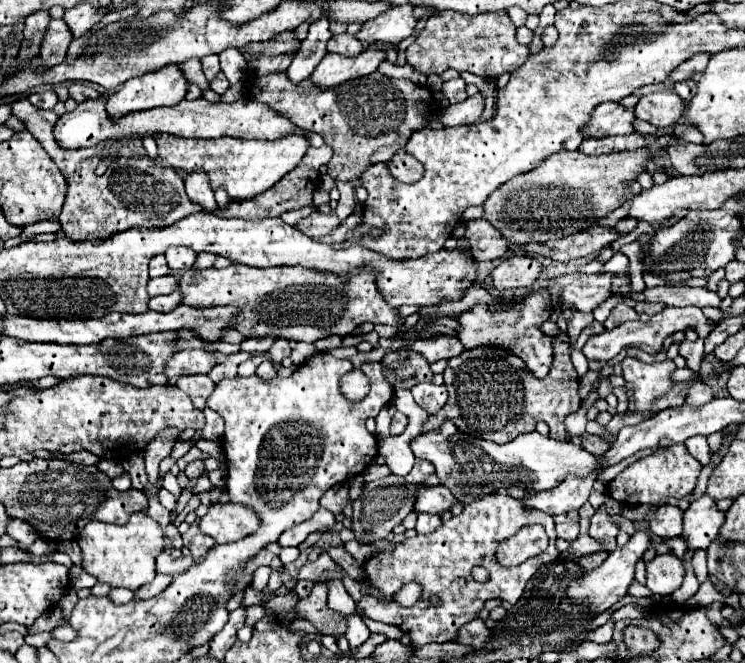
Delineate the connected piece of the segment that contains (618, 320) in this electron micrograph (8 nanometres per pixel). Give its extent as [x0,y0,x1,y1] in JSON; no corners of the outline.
[605,304,639,328]

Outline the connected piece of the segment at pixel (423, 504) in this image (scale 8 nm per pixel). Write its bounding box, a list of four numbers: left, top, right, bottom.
[415,486,457,514]

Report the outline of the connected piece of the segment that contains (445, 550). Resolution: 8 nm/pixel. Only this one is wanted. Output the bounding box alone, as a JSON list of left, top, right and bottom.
[355,494,559,646]

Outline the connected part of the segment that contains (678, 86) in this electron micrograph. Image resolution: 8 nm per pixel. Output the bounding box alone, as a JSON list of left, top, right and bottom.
[673,80,695,102]

